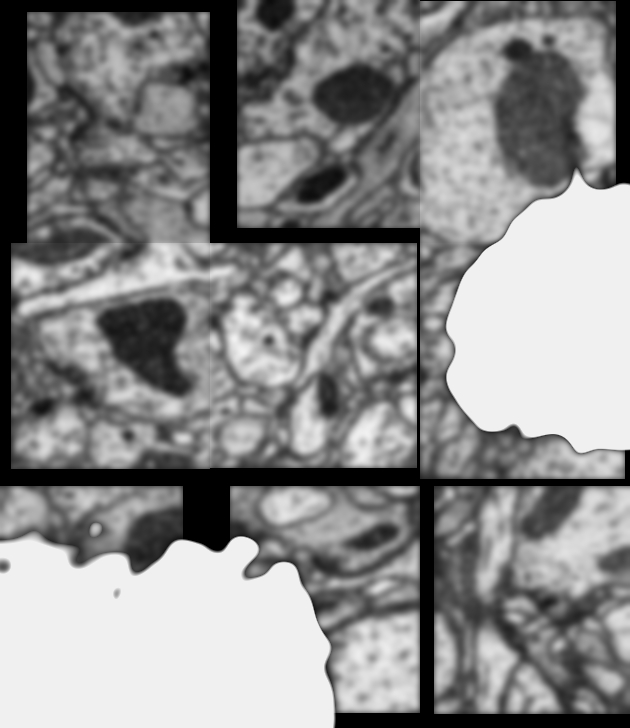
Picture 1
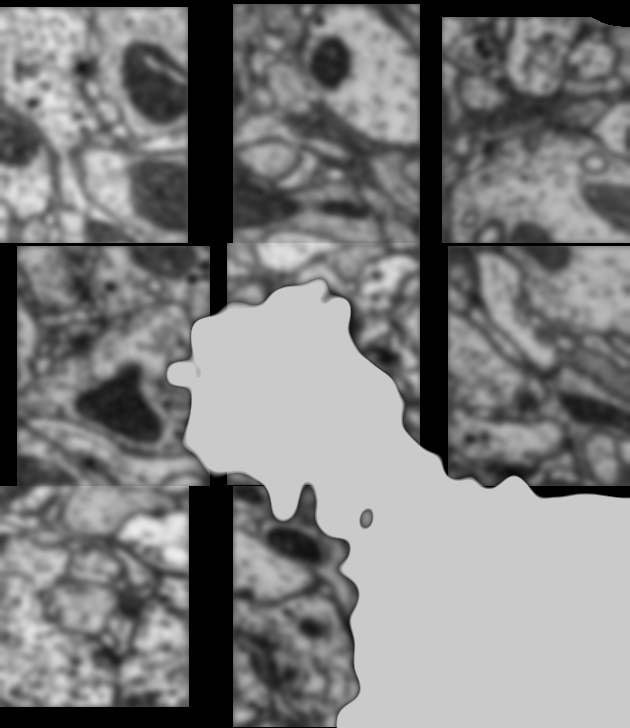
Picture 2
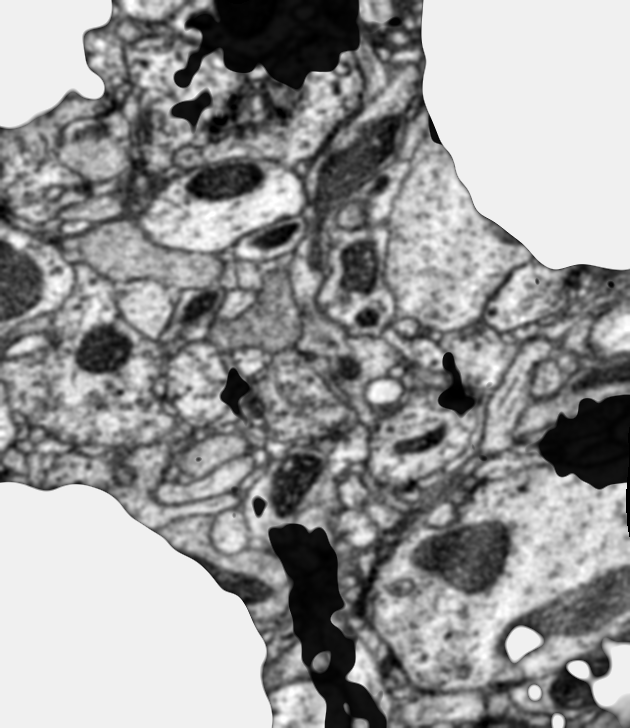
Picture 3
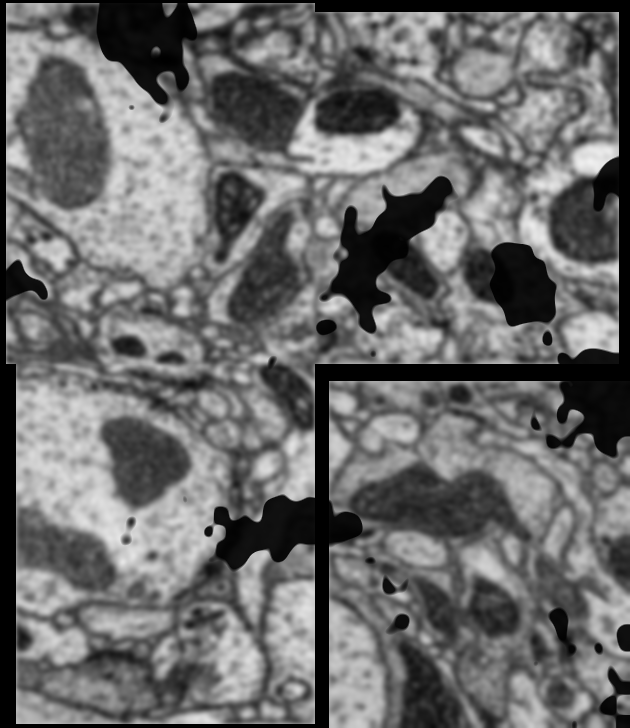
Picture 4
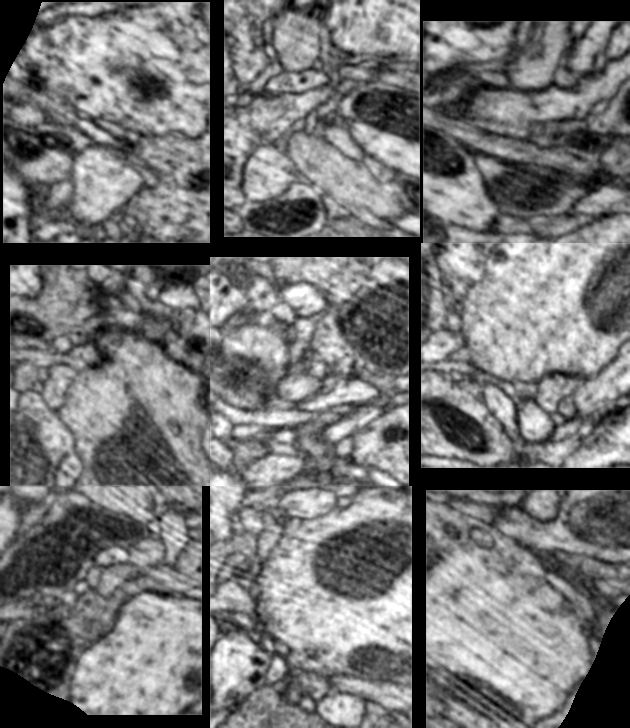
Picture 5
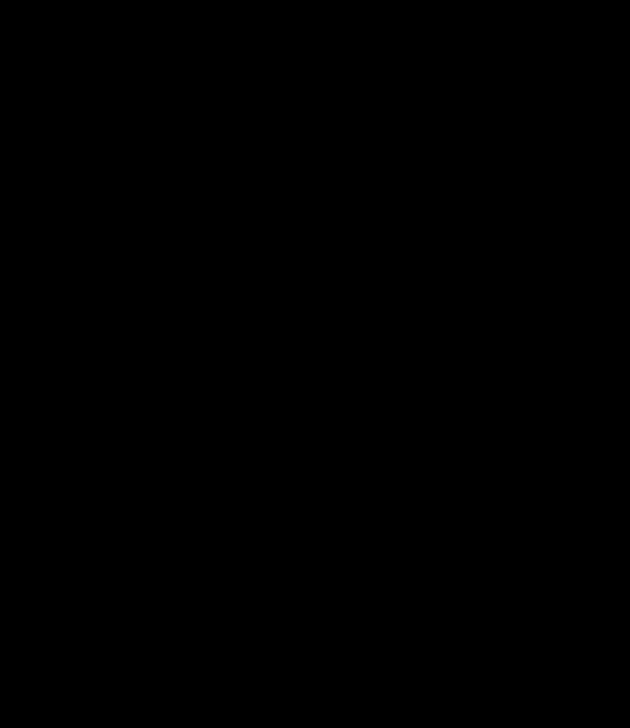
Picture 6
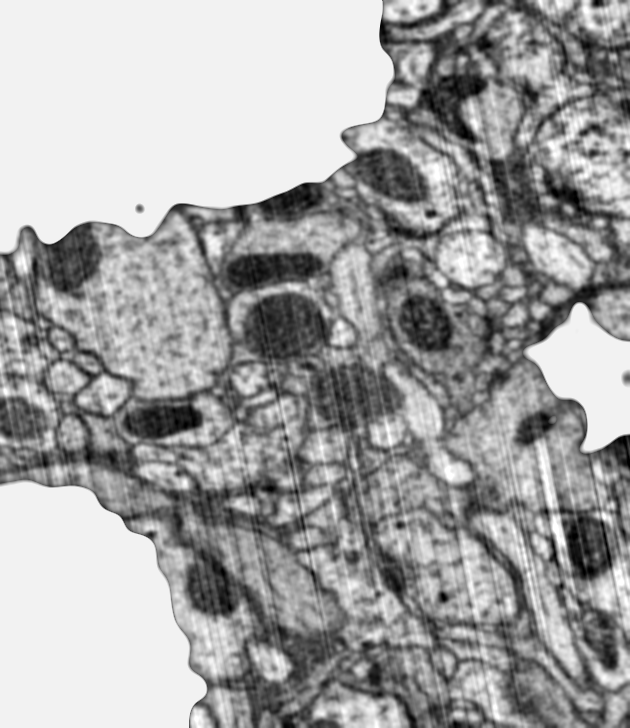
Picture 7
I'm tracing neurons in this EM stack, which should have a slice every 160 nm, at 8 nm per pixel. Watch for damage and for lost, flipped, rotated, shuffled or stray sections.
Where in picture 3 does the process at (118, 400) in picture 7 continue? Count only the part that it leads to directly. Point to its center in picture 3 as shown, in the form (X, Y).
(431, 357)

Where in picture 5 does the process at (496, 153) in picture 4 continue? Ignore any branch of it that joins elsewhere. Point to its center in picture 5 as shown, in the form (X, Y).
(300, 83)

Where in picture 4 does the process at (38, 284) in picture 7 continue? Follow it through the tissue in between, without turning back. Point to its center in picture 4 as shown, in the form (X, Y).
(112, 168)

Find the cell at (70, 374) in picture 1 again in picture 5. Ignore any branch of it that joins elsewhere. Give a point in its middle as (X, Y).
(187, 208)

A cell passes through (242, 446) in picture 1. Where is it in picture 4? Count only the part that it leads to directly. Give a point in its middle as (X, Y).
(385, 388)

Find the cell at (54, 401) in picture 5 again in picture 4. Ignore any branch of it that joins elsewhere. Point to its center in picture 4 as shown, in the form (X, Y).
(558, 532)

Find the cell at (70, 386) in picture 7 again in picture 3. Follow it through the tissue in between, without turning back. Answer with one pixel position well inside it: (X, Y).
(479, 359)

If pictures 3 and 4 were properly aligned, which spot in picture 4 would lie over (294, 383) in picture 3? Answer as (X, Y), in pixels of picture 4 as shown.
(306, 318)

